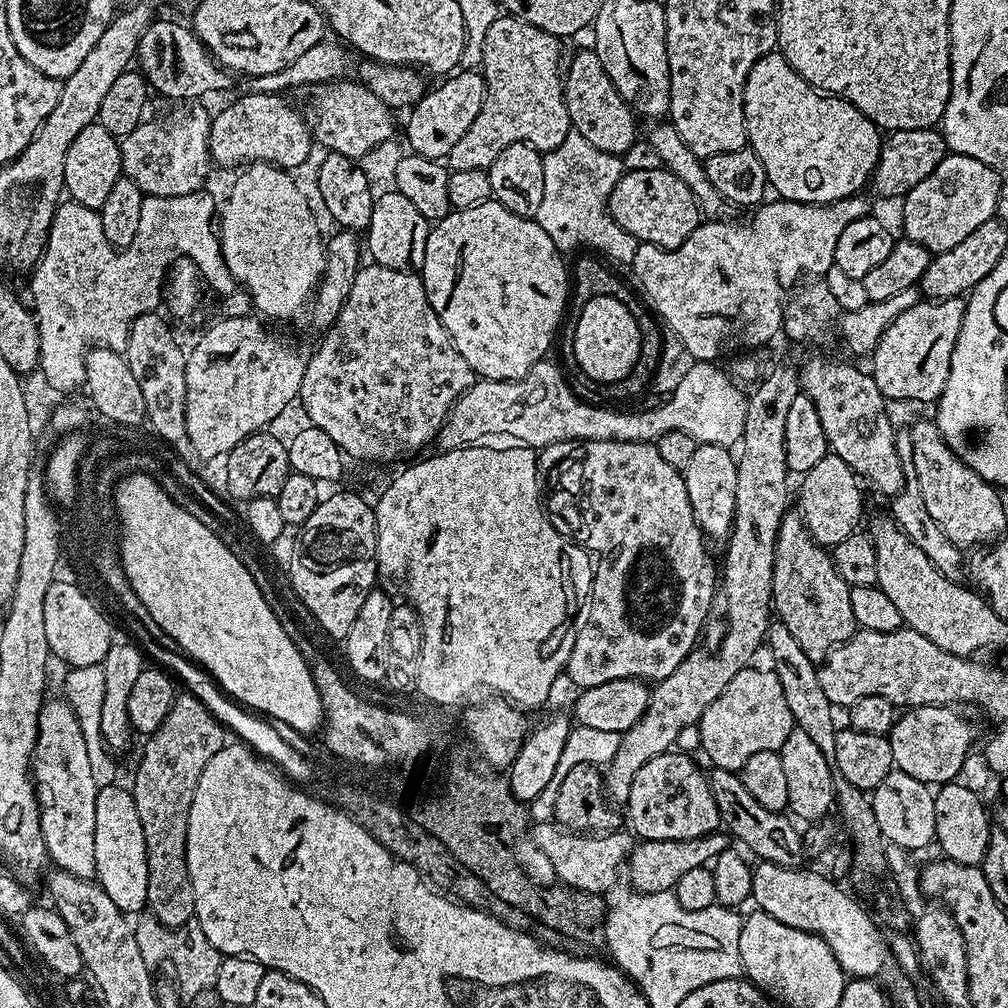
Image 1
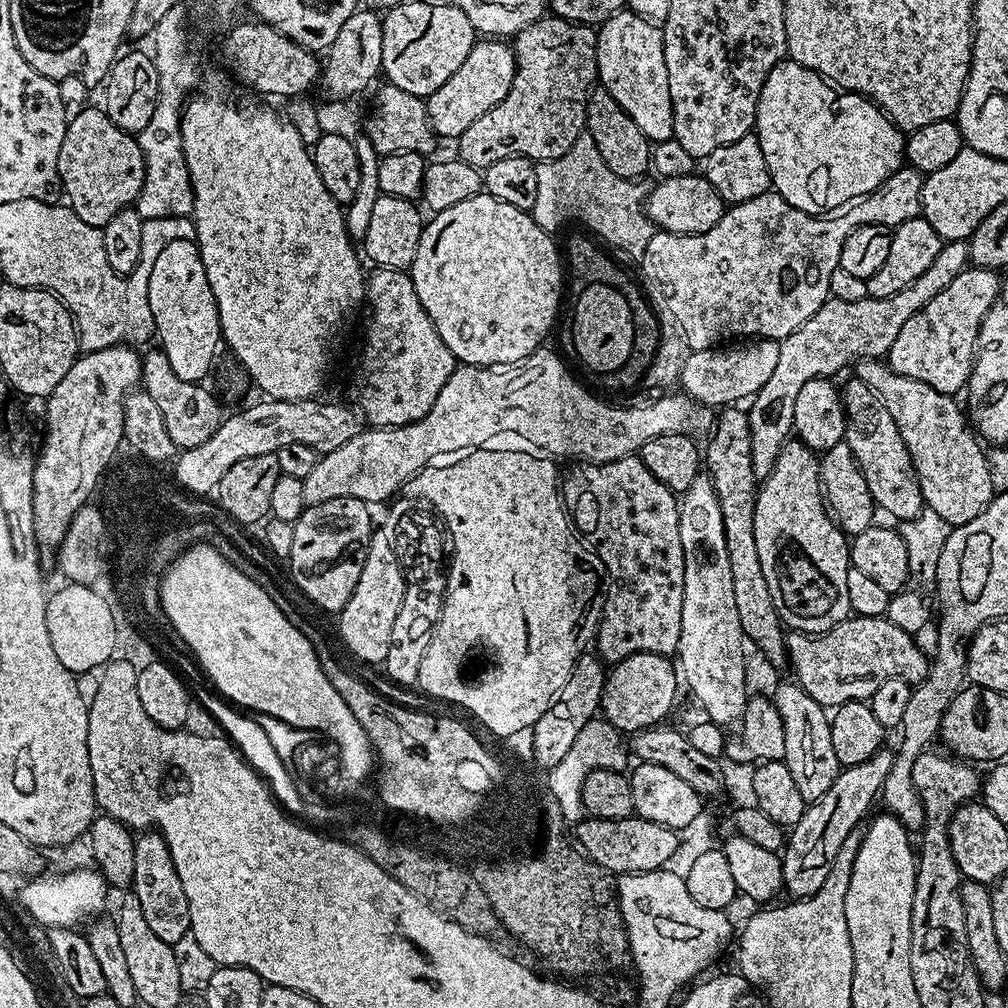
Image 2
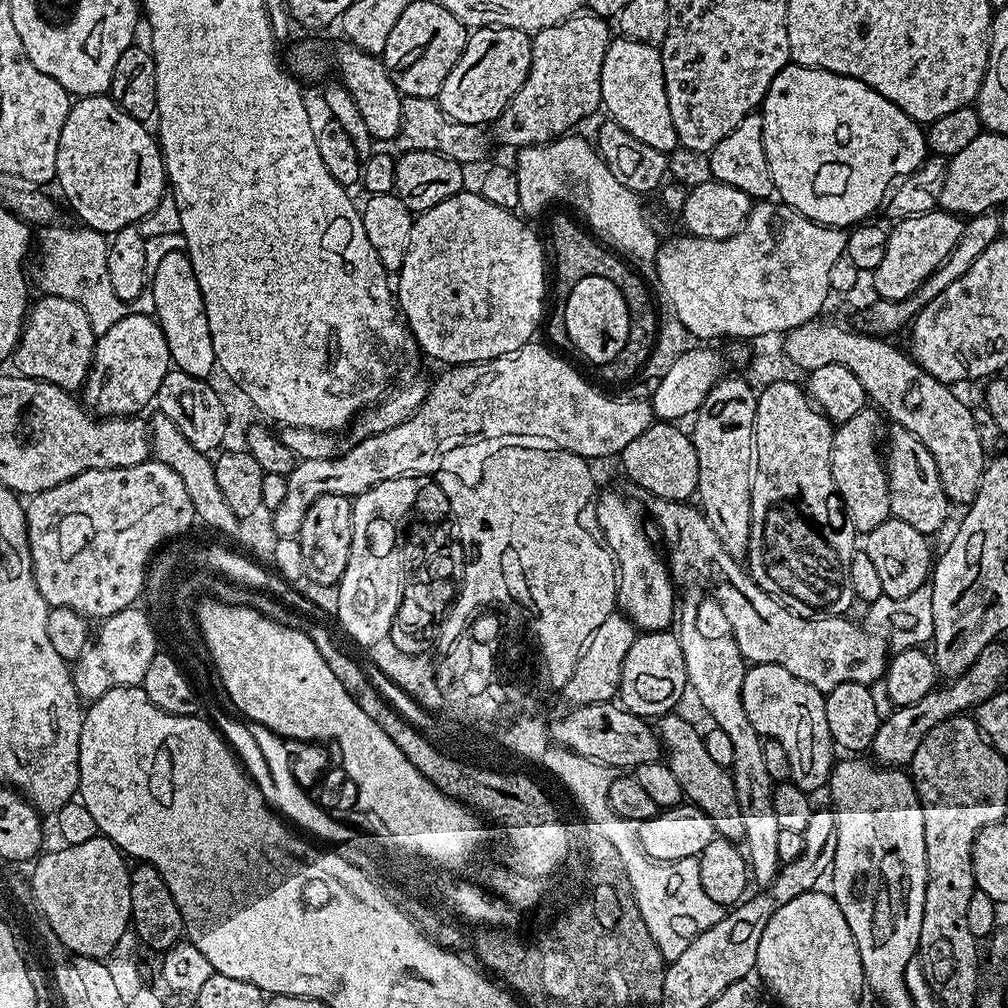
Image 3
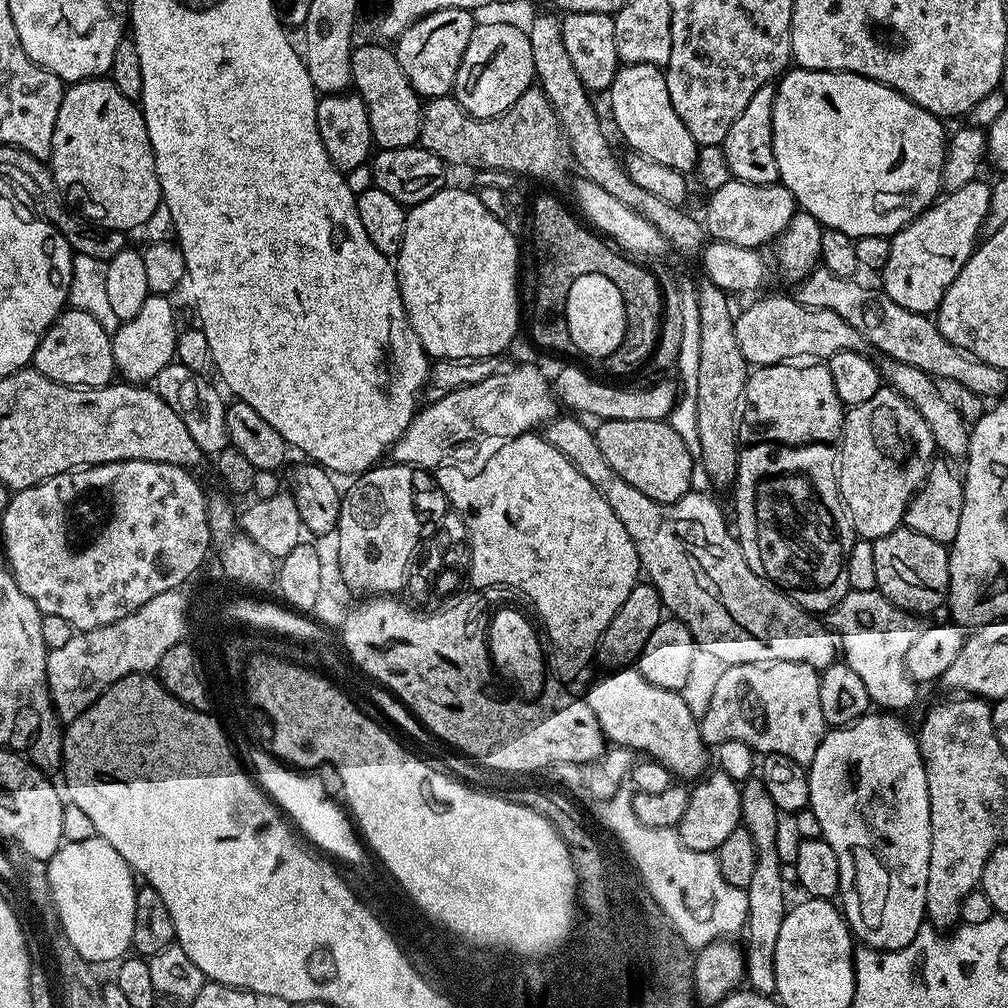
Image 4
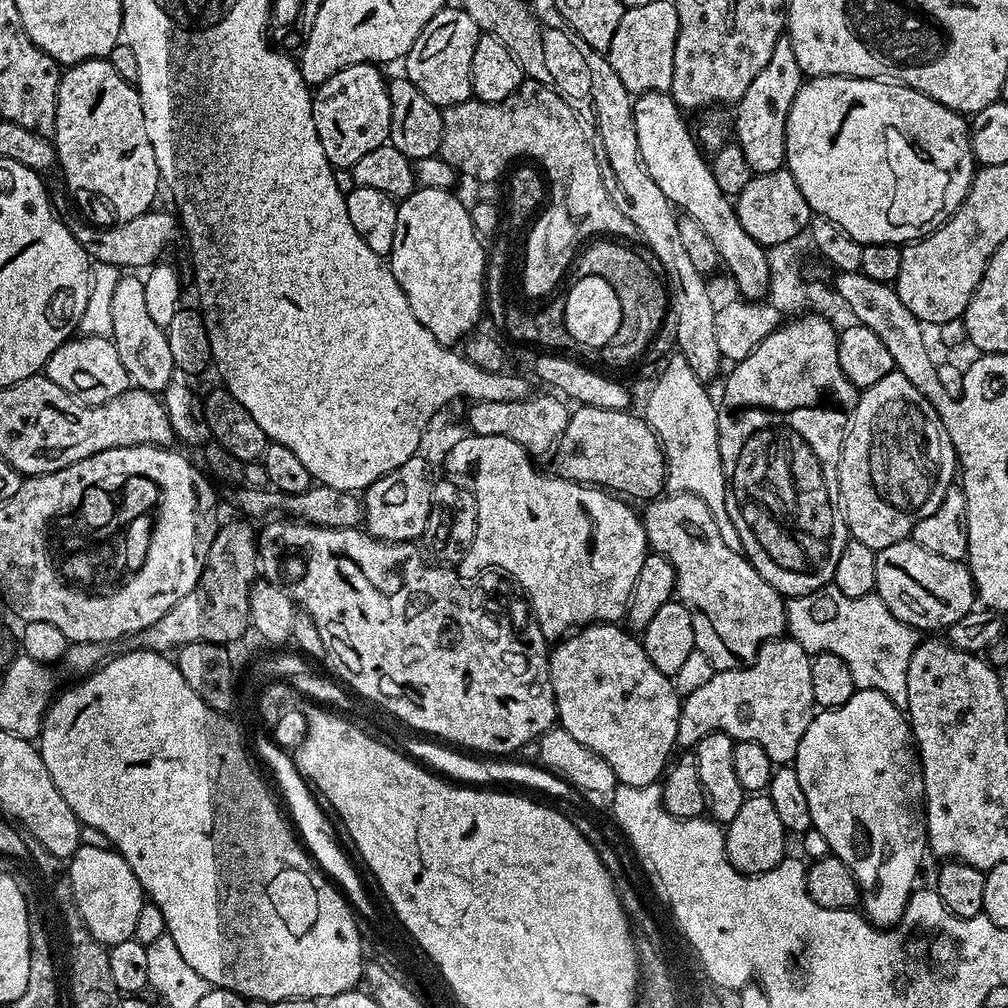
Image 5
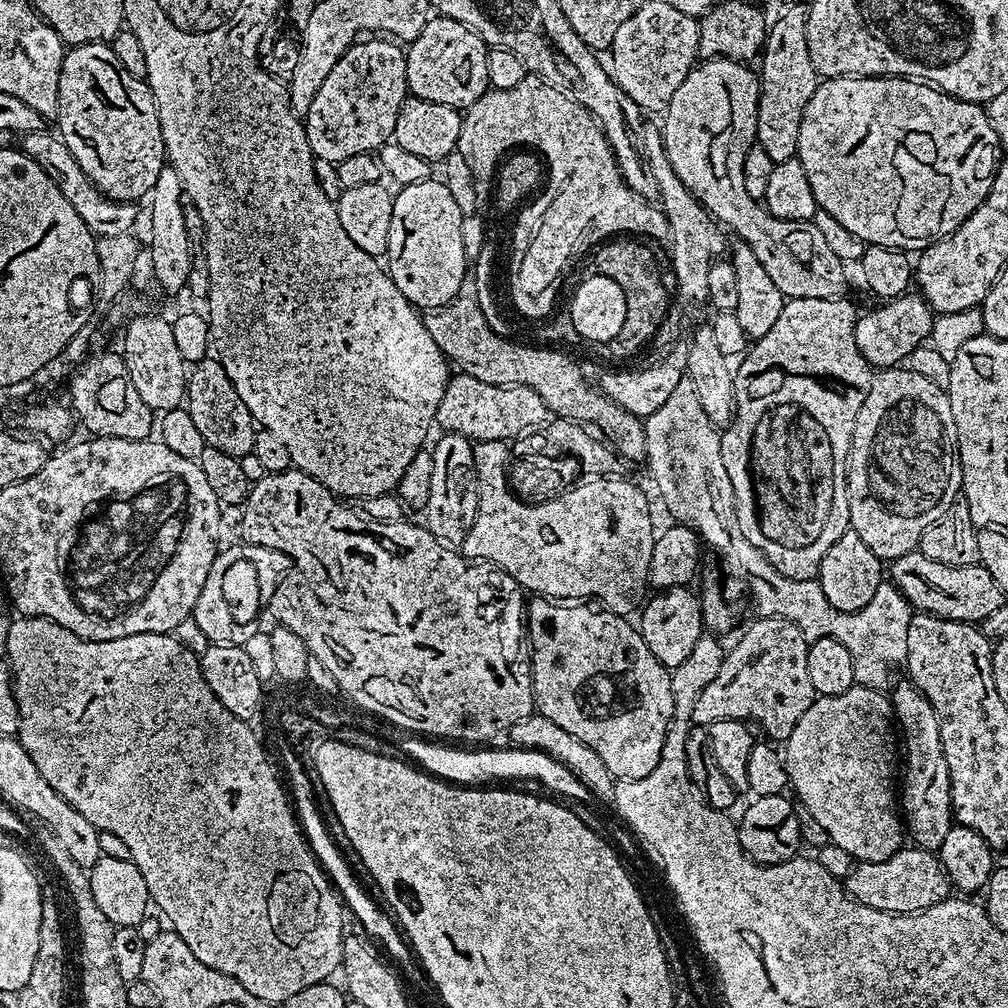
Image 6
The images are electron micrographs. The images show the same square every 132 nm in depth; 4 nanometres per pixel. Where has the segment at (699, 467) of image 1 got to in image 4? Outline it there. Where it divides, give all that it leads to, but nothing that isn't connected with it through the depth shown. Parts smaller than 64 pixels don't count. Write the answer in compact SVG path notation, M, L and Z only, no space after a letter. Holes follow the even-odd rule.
M758 778L747 781L740 789L740 818L742 827L754 838L756 865L754 874L746 889L748 893L748 923L746 937L748 944L743 945L746 980L751 991L761 994L775 993L774 948L778 932L782 927L786 905L784 906L784 872L780 869L780 852L776 849L776 827L781 817L778 815L770 794L766 794L764 783Z

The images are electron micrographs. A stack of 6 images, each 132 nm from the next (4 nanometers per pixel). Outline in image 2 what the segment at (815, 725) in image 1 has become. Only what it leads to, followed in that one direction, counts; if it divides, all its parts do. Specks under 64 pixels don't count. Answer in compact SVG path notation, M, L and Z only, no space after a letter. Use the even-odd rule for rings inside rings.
M736 406L725 407L721 412L724 413L716 420L716 429L708 440L708 448L706 444L706 475L714 482L718 506L722 506L726 554L730 554L730 572L739 624L749 643L753 643L762 652L772 667L780 670L789 665L787 637L777 608L770 597L770 588L763 577L762 564L758 559L758 546L754 546L754 506L758 477L752 465L748 413Z

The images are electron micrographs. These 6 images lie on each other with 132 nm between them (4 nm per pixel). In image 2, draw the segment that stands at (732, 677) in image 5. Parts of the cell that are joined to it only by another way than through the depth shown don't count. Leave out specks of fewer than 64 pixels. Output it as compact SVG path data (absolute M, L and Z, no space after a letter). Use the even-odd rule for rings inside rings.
M795 682L780 684L774 693L776 709L784 723L786 734L786 750L784 755L790 774L794 774L794 782L798 785L798 794L802 794L805 802L822 798L826 790L840 773L841 765L834 754L834 742L830 742L829 713L806 690Z

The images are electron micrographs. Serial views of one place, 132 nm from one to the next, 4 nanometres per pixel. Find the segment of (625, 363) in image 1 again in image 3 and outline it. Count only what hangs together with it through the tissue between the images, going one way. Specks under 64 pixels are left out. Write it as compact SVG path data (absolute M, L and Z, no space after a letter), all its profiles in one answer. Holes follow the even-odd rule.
M587 276L576 281L570 294L563 297L564 332L568 340L592 364L603 366L618 358L618 350L626 346L630 334L630 314L622 290L601 276Z

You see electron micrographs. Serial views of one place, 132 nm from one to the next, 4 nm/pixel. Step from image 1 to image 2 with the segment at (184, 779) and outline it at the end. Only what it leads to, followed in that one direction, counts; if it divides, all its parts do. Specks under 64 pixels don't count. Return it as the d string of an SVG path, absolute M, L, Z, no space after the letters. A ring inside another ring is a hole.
M144 830L135 837L133 846L134 868L130 892L138 896L143 917L154 930L155 936L175 946L190 932L190 914L186 902L186 890L182 890L182 878L174 870L174 858L170 858L170 846L158 830Z

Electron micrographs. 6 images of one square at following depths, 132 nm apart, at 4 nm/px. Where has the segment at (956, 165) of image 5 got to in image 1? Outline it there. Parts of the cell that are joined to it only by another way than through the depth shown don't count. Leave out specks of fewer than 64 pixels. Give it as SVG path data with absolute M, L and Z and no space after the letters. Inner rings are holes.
M779 51L767 52L758 62L754 62L750 78L746 78L744 113L748 144L758 154L766 170L771 191L785 200L803 204L832 204L847 196L857 195L863 189L860 187L871 181L872 171L880 161L882 132L873 120L848 100L821 94L807 84Z

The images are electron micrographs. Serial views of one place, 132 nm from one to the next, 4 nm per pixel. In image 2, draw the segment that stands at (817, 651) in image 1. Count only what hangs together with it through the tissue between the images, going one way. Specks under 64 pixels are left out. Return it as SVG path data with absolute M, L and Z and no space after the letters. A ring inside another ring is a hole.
M790 438L784 443L778 454L778 462L774 462L770 474L763 477L762 483L759 485L754 506L754 546L758 546L758 559L762 564L763 577L766 578L766 583L770 588L770 597L773 599L777 614L779 614L785 629L793 632L819 634L829 632L834 626L838 626L843 620L848 619L852 612L850 594L846 590L846 574L850 567L850 540L845 536L839 524L832 519L826 507L824 494L820 487L820 456L806 447L801 440Z

